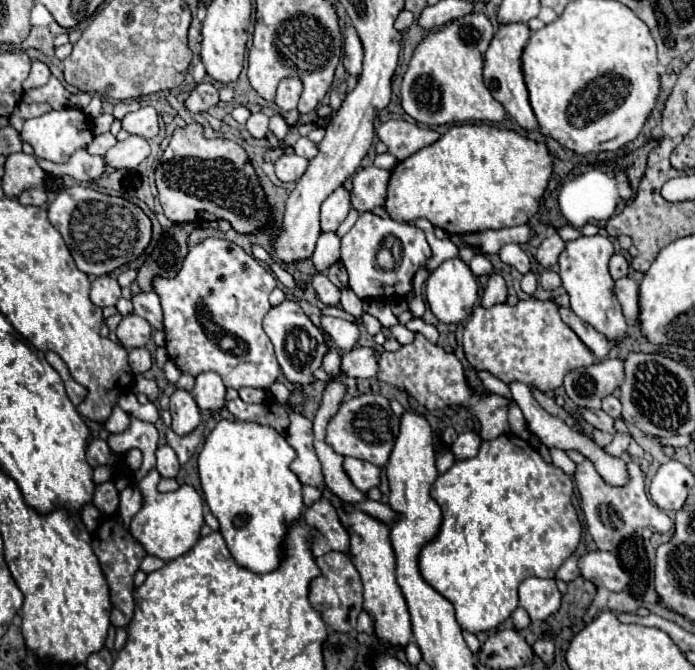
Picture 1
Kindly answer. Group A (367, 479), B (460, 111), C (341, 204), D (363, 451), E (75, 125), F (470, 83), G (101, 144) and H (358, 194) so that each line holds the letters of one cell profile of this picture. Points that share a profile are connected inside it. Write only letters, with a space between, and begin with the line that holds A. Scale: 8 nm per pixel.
A
B F
C
D
E
G
H

